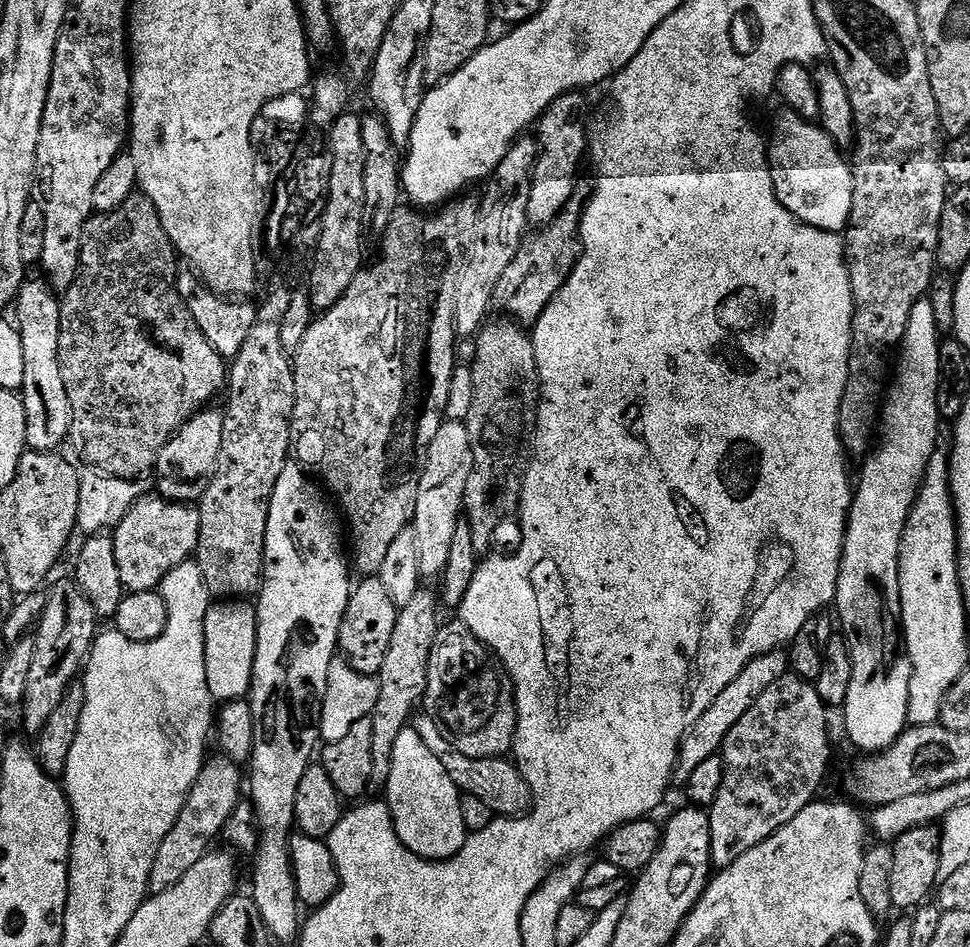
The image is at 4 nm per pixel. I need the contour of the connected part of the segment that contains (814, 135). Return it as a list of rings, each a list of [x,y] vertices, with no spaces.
[[[780,106],[772,120],[772,128],[772,140],[770,136],[767,141],[768,169],[782,206],[819,232],[843,233],[854,202],[852,166],[845,153],[819,123],[802,118],[793,108]]]

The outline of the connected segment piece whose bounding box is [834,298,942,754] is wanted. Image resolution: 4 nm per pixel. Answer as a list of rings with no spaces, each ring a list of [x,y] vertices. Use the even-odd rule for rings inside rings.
[[[921,298],[914,310],[910,310],[906,334],[898,345],[900,361],[894,364],[894,371],[886,388],[878,421],[878,435],[875,437],[874,447],[863,461],[865,464],[860,472],[860,484],[858,480],[854,488],[852,508],[848,512],[848,529],[844,535],[834,607],[839,631],[848,643],[852,667],[850,690],[846,694],[846,702],[842,709],[844,728],[848,731],[849,738],[864,754],[889,748],[905,728],[909,727],[908,703],[913,670],[908,650],[904,647],[904,629],[900,623],[900,547],[902,534],[906,530],[912,508],[920,496],[920,487],[924,484],[932,456],[938,447],[936,439],[940,436],[940,424],[942,425],[938,406],[938,398],[942,391],[940,340],[942,333],[934,322],[934,306],[926,298]]]

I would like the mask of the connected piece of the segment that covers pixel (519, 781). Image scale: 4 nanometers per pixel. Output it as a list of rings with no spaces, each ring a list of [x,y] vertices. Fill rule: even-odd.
[[[431,714],[423,715],[417,715],[414,720],[418,738],[422,738],[422,742],[426,742],[426,747],[437,756],[438,762],[442,762],[442,766],[446,766],[446,774],[450,774],[450,778],[463,795],[482,798],[482,802],[486,802],[486,806],[490,806],[493,814],[500,818],[518,816],[531,809],[532,791],[511,759],[495,756],[470,758],[466,754],[462,754],[462,750],[455,748],[446,739],[435,716]]]

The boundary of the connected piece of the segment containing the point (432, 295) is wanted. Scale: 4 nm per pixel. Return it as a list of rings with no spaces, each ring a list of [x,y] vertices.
[[[464,194],[459,198],[453,198],[439,210],[429,212],[417,210],[412,206],[397,208],[394,218],[390,218],[390,226],[386,226],[386,234],[378,244],[380,261],[373,266],[372,272],[361,270],[354,278],[354,282],[350,282],[350,290],[346,290],[346,294],[342,294],[342,298],[338,298],[335,306],[319,313],[313,319],[310,330],[306,330],[306,338],[302,338],[302,346],[298,346],[294,353],[292,373],[294,374],[296,401],[292,415],[292,447],[290,452],[309,473],[315,474],[321,481],[324,479],[332,487],[333,494],[340,499],[340,504],[344,507],[345,514],[348,515],[348,524],[352,527],[350,552],[354,557],[355,571],[357,568],[358,571],[364,572],[360,574],[368,578],[375,577],[380,573],[382,561],[386,558],[390,545],[394,543],[394,538],[398,538],[398,534],[402,534],[402,530],[409,527],[416,519],[418,486],[422,482],[422,470],[426,462],[428,447],[430,442],[434,442],[434,434],[438,434],[440,425],[446,420],[444,411],[446,410],[446,398],[450,392],[450,378],[458,367],[458,360],[456,360],[458,337],[454,322],[454,298],[460,289],[460,278],[466,263],[468,247],[472,244],[472,235],[476,233],[480,217],[480,200],[468,195]]]

